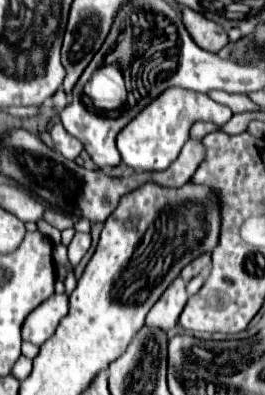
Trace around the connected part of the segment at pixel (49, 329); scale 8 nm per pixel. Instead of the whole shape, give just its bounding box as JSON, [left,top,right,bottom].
[21,294,67,346]

